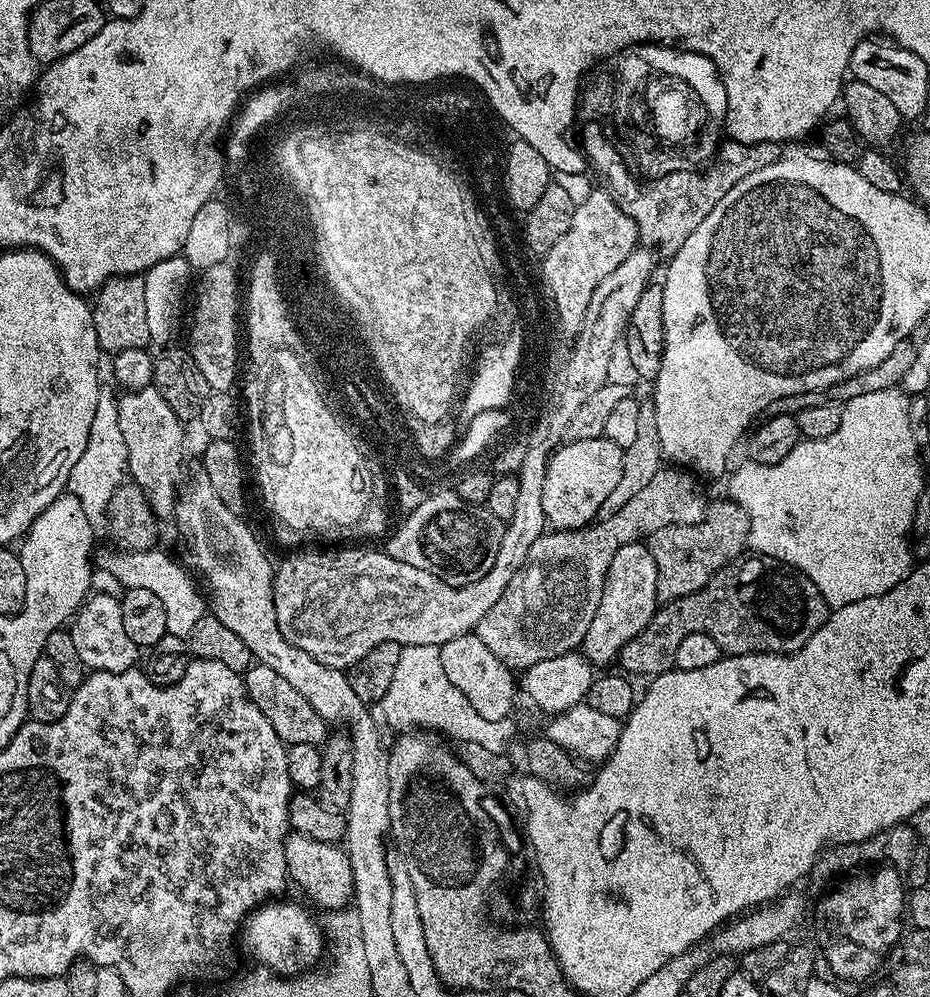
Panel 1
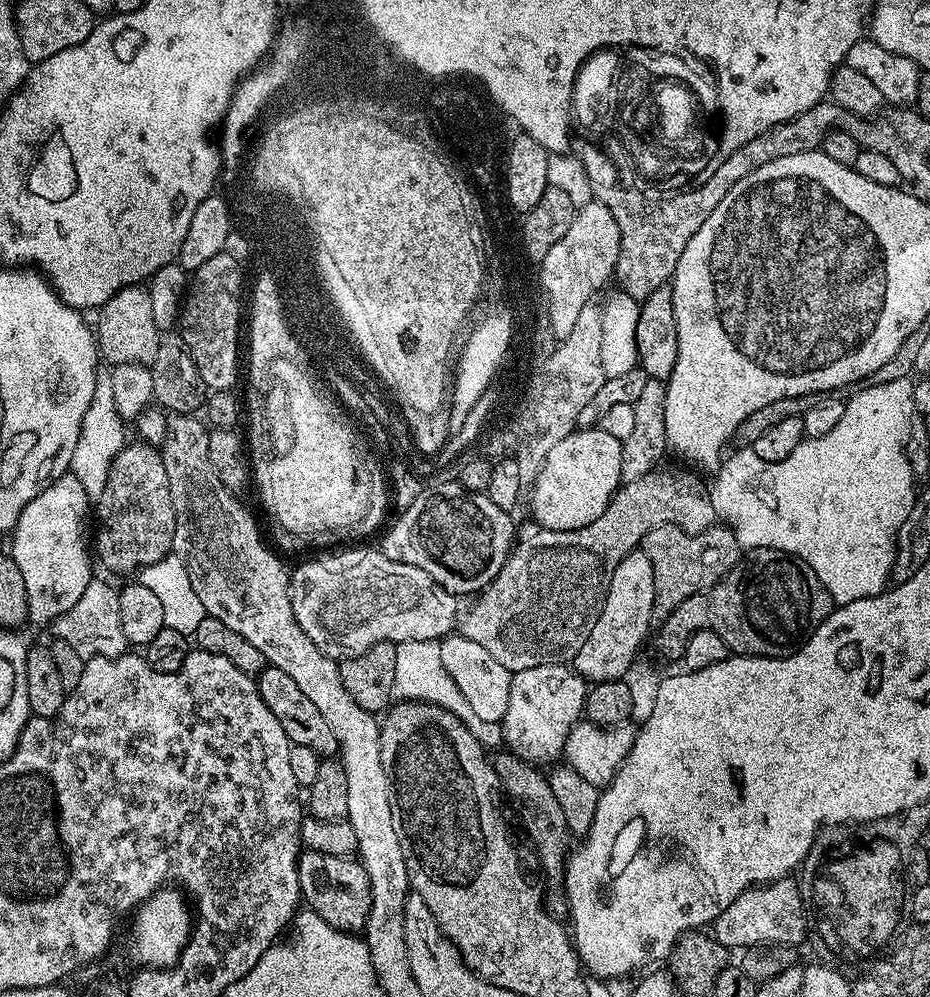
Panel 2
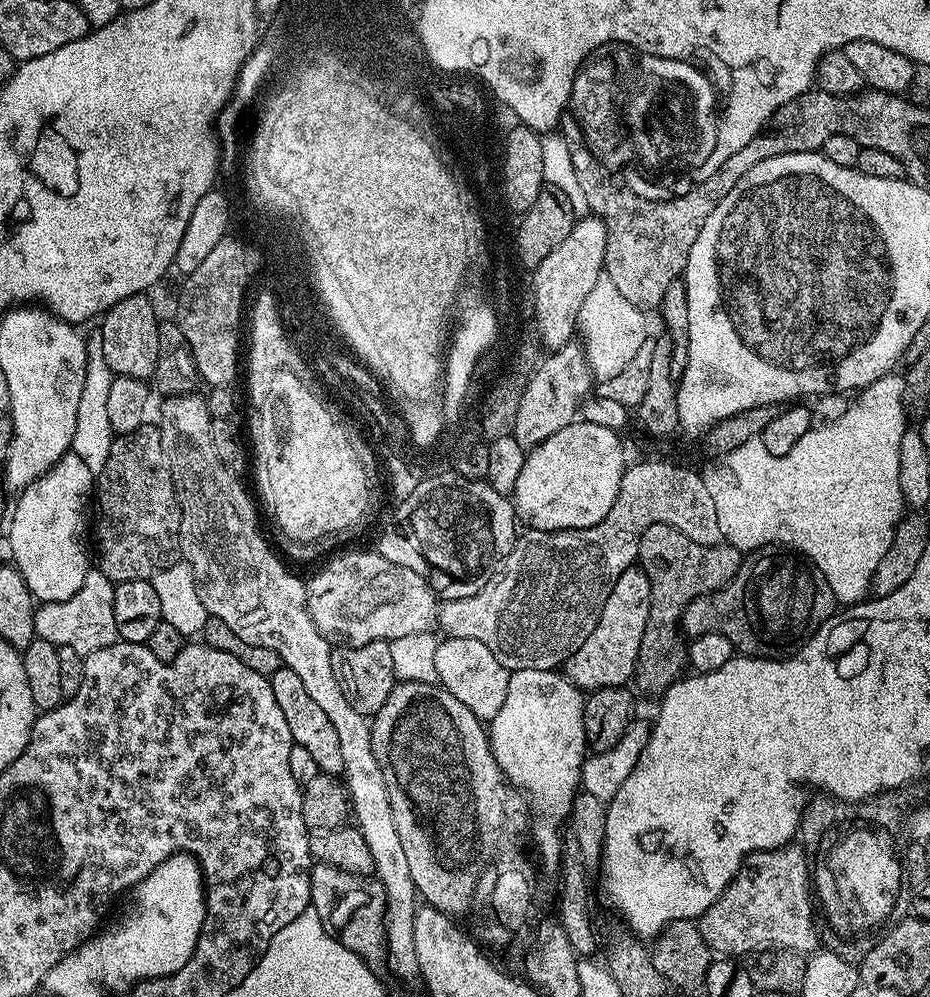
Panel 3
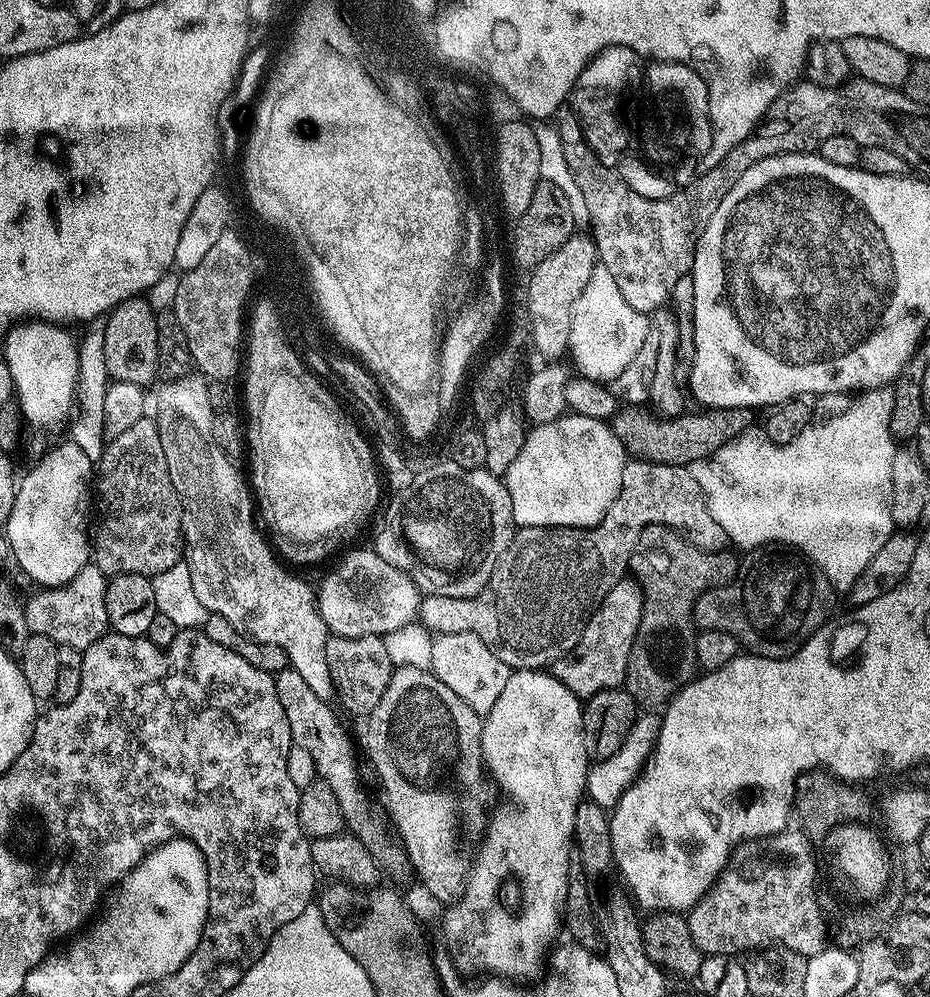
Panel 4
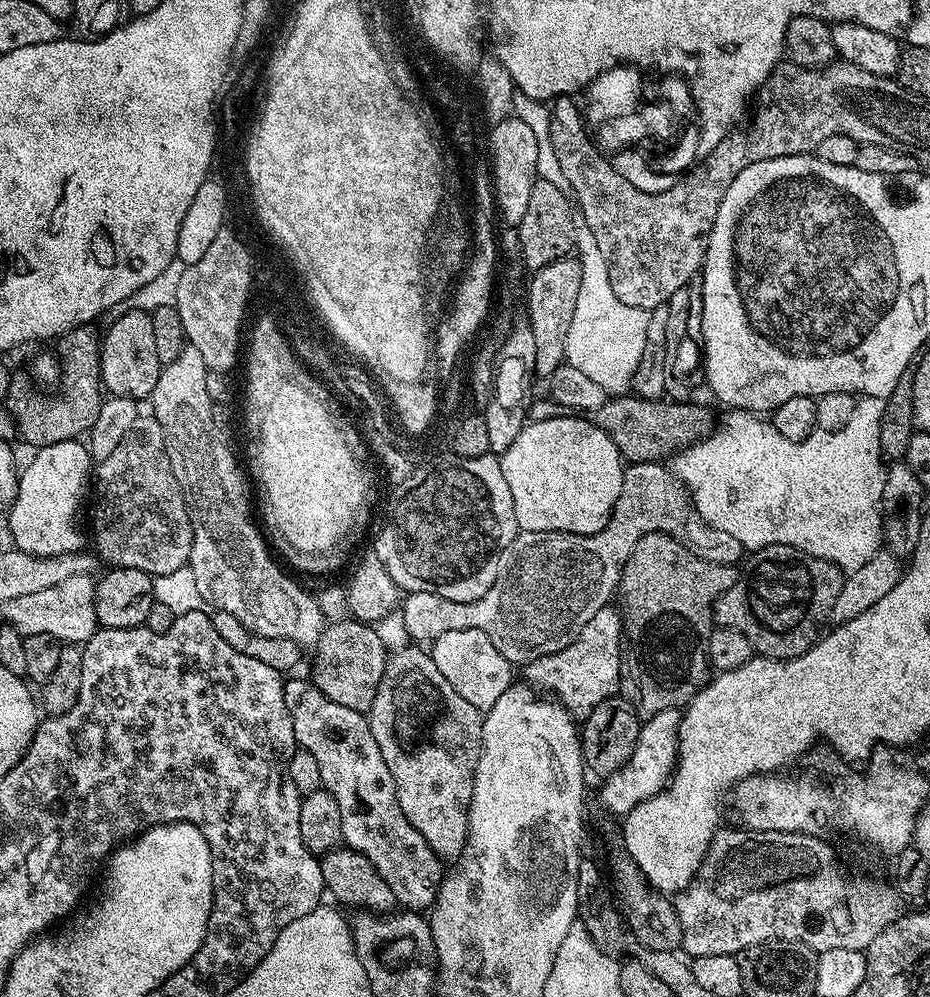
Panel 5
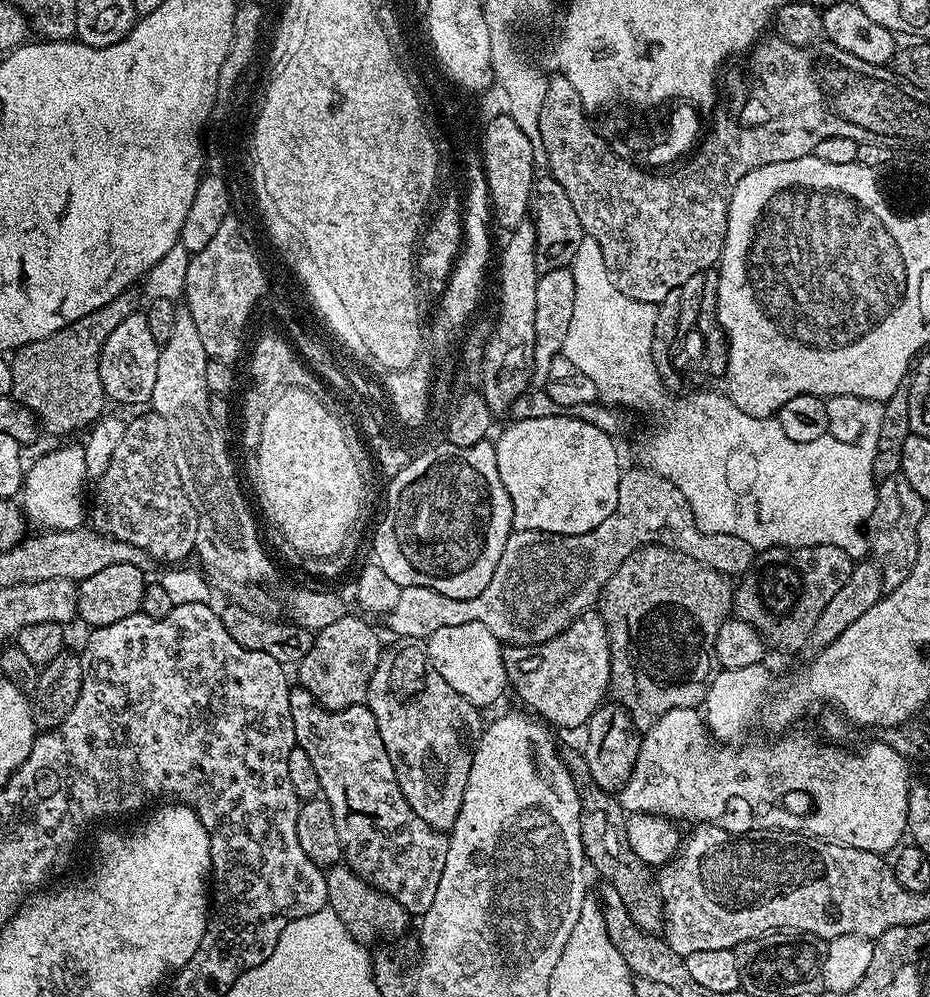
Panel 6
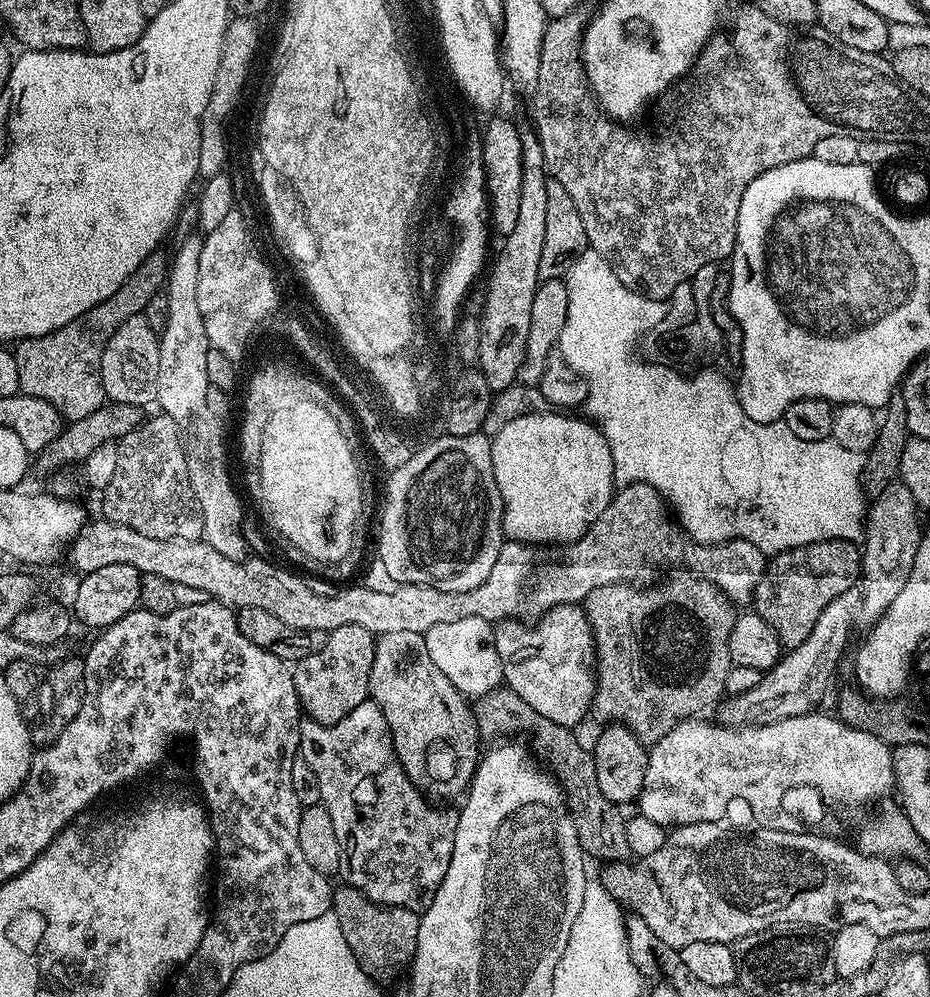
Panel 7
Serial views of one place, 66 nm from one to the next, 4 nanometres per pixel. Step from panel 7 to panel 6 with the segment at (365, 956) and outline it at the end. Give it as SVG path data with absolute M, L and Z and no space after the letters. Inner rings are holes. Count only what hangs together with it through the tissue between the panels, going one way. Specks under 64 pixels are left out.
M341 862L333 864L331 868L324 872L326 878L326 894L328 895L327 907L342 918L342 926L350 935L361 942L368 940L378 940L377 942L392 942L399 937L403 937L409 930L408 920L410 914L390 894L370 886L360 875L347 864Z

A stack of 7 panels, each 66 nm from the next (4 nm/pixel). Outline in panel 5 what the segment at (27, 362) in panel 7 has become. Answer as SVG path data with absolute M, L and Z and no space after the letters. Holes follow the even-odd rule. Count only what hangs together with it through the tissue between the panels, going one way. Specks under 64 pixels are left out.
M92 326L72 328L59 337L60 354L58 352L58 360L62 367L59 369L58 387L55 389L57 392L49 400L42 393L36 392L35 386L32 385L33 377L27 371L25 373L19 372L19 370L13 371L10 390L2 397L2 404L3 407L8 409L8 413L16 424L19 439L22 438L30 445L30 448L45 448L56 442L75 440L87 435L88 431L93 428L102 403L102 395L100 396L100 392L102 393L102 381L100 379L100 346L102 340L98 332L96 336L94 329L95 327Z

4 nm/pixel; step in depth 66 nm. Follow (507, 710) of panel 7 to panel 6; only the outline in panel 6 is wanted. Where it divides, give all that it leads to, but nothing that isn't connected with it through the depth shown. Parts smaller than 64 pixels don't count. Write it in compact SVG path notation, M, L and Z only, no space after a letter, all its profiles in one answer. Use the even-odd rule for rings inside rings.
M579 751L563 753L564 764L570 770L570 774L576 783L576 789L580 792L580 810L582 823L580 825L580 837L584 847L584 859L601 877L603 883L614 886L618 895L622 898L622 906L634 918L636 925L644 932L659 933L664 926L664 903L659 887L654 883L654 876L650 873L649 865L634 854L634 850L628 841L628 816L619 799L613 793L602 790L590 778L588 767L583 755Z

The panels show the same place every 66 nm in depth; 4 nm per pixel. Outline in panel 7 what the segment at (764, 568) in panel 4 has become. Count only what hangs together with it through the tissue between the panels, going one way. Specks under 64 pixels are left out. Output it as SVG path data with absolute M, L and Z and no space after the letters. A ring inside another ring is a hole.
M819 540L801 548L777 552L767 561L756 587L754 610L778 634L781 645L791 650L810 638L818 614L838 594L850 590L862 576L862 552L851 540Z

